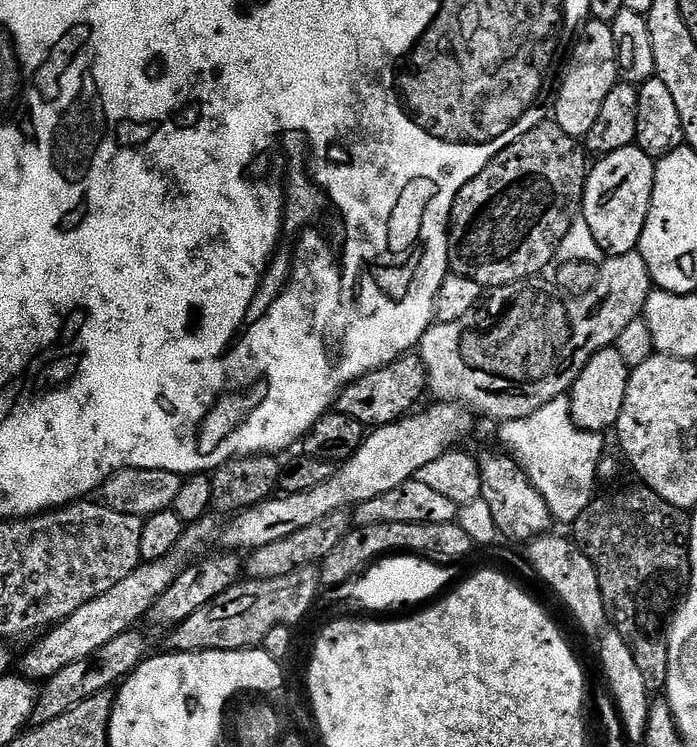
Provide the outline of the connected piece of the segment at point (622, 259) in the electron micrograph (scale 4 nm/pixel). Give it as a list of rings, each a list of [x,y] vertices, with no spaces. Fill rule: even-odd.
[[[639,251],[621,256],[608,256],[604,263],[599,265],[599,269],[598,282],[594,282],[594,286],[586,294],[576,298],[576,306],[574,306],[574,312],[580,312],[578,320],[574,324],[574,342],[584,346],[582,362],[587,362],[598,350],[613,347],[616,339],[622,334],[622,330],[626,330],[626,326],[630,326],[630,322],[637,320],[643,313],[644,303],[648,300],[648,295],[654,291],[652,275],[648,273],[646,262],[640,256]]]

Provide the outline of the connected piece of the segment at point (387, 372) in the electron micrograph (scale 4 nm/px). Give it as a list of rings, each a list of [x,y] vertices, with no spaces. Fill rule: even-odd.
[[[405,354],[392,364],[374,370],[362,378],[352,381],[340,392],[336,401],[335,411],[354,418],[358,423],[375,430],[386,424],[394,424],[403,420],[417,407],[416,403],[429,391],[428,371],[424,361],[416,354]],[[413,407],[413,408],[412,408]]]

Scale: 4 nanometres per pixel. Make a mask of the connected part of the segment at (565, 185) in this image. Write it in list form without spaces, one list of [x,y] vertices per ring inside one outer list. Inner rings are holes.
[[[545,122],[534,126],[534,130],[522,134],[510,146],[506,146],[506,150],[502,150],[484,167],[482,174],[478,174],[470,182],[466,182],[462,186],[460,193],[456,195],[456,201],[452,207],[450,217],[450,231],[448,233],[449,269],[457,276],[474,278],[480,283],[481,289],[495,290],[507,284],[531,281],[533,279],[531,276],[538,275],[548,263],[551,265],[556,255],[557,246],[562,242],[566,230],[570,230],[573,220],[577,219],[578,213],[581,211],[584,198],[584,183],[587,182],[590,171],[590,160],[587,160],[587,158],[589,159],[585,149],[582,147],[581,141],[577,137],[566,134],[566,130],[562,130],[554,122]]]

